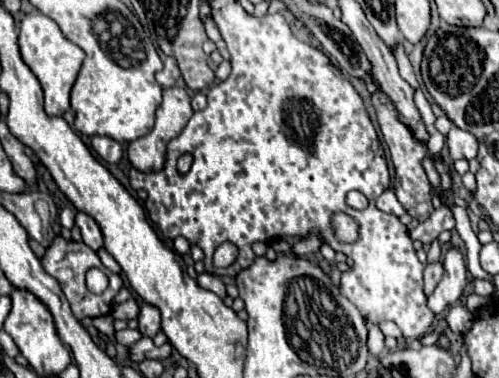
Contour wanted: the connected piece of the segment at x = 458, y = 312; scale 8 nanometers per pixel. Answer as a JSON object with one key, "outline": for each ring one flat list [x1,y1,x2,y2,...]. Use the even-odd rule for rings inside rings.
{"outline":[[455,304,455,306,449,308,445,320,447,320,447,324,449,324,449,328,451,328,453,332,457,332,457,334,465,334,465,332,471,328,473,314,471,314,465,306]]}

